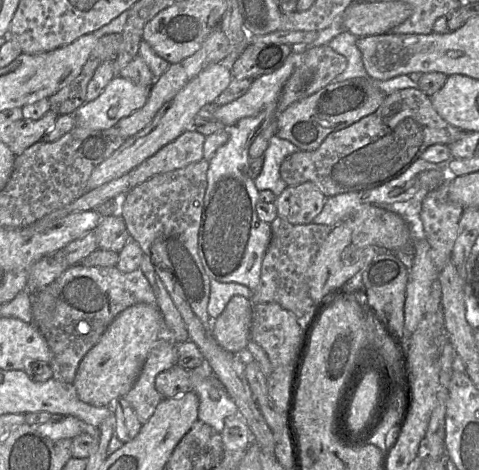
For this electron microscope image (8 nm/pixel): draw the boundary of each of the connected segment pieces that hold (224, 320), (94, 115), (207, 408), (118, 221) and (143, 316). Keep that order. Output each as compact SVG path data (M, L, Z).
M232 296L221 314L211 322L211 334L217 344L230 353L245 349L250 339L252 302L242 296Z
M117 74L96 99L85 102L74 112L75 125L93 130L112 128L120 119L143 107L147 102L149 92L150 87L138 85Z
M224 387L216 388L219 391L219 399L212 398L207 391L200 392L202 401L198 406L198 421L211 426L216 432L221 433L226 419L237 415L238 410Z
M119 214L103 216L94 230L98 249L119 253L130 240L125 222Z
M138 303L123 310L79 363L72 383L79 399L93 406L111 407L132 388L151 349L161 340L171 340L171 334L157 306Z

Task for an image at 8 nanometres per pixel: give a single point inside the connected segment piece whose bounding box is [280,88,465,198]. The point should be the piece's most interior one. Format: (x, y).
(379, 147)

